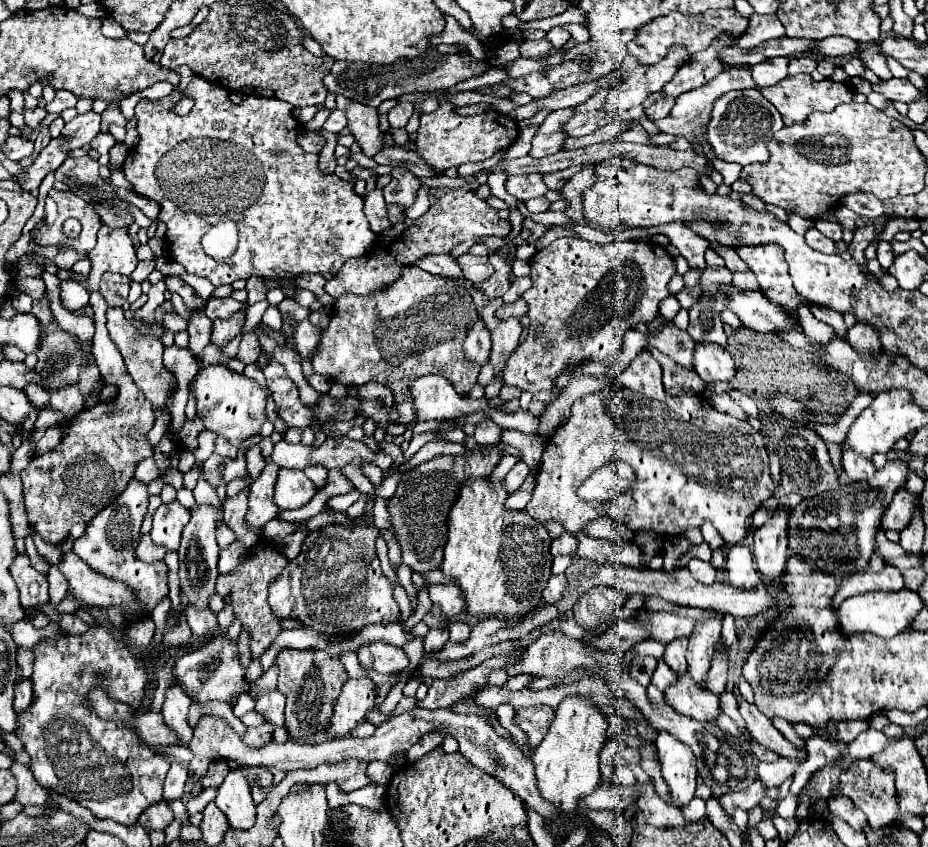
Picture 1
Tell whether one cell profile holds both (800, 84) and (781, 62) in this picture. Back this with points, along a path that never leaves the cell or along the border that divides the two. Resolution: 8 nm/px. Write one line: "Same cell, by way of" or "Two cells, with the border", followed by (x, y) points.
Two cells, with the border (758, 88), (776, 85), (777, 83), (779, 83), (779, 81), (782, 81), (785, 77), (788, 76)

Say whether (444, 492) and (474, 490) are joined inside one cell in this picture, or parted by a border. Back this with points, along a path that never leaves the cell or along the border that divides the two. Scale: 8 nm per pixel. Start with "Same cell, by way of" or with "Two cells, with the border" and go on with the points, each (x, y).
Two cells, with the border (440, 569), (442, 554), (447, 542), (448, 514), (457, 500), (461, 485), (468, 478), (482, 479), (491, 476)

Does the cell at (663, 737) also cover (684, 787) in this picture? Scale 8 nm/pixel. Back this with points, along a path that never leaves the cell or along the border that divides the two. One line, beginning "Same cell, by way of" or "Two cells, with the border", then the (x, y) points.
Same cell, by way of (673, 780)

